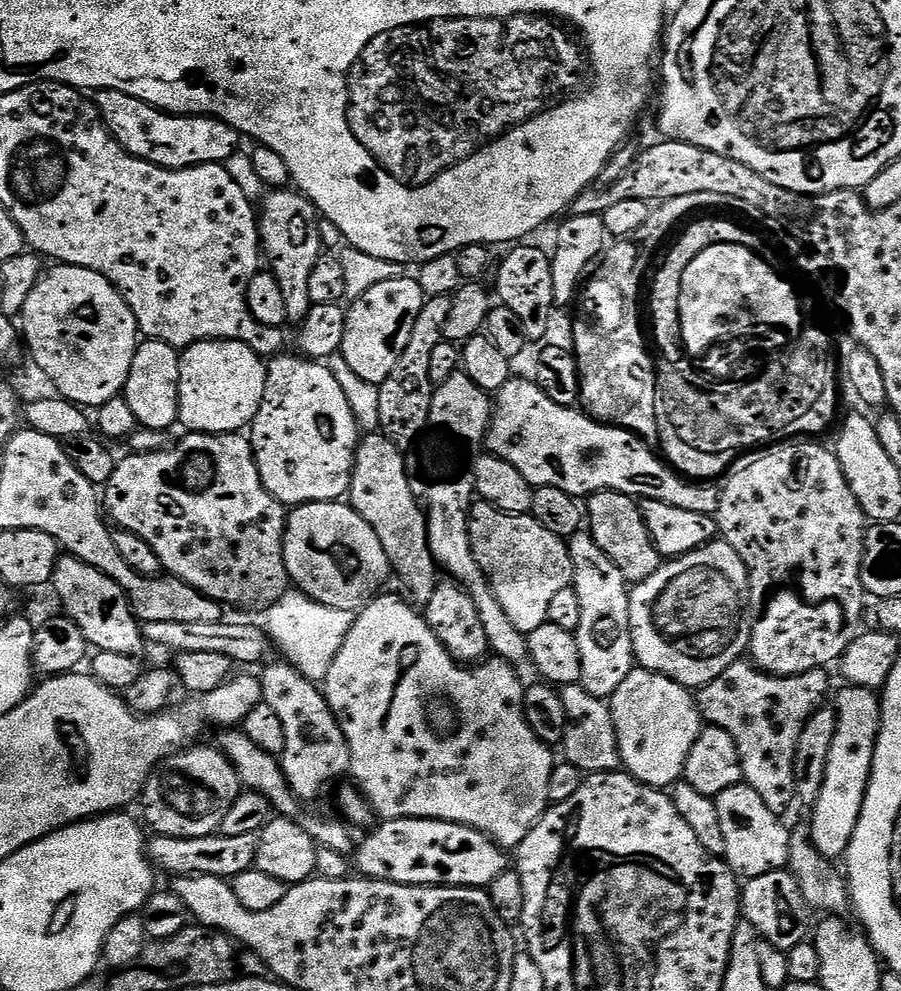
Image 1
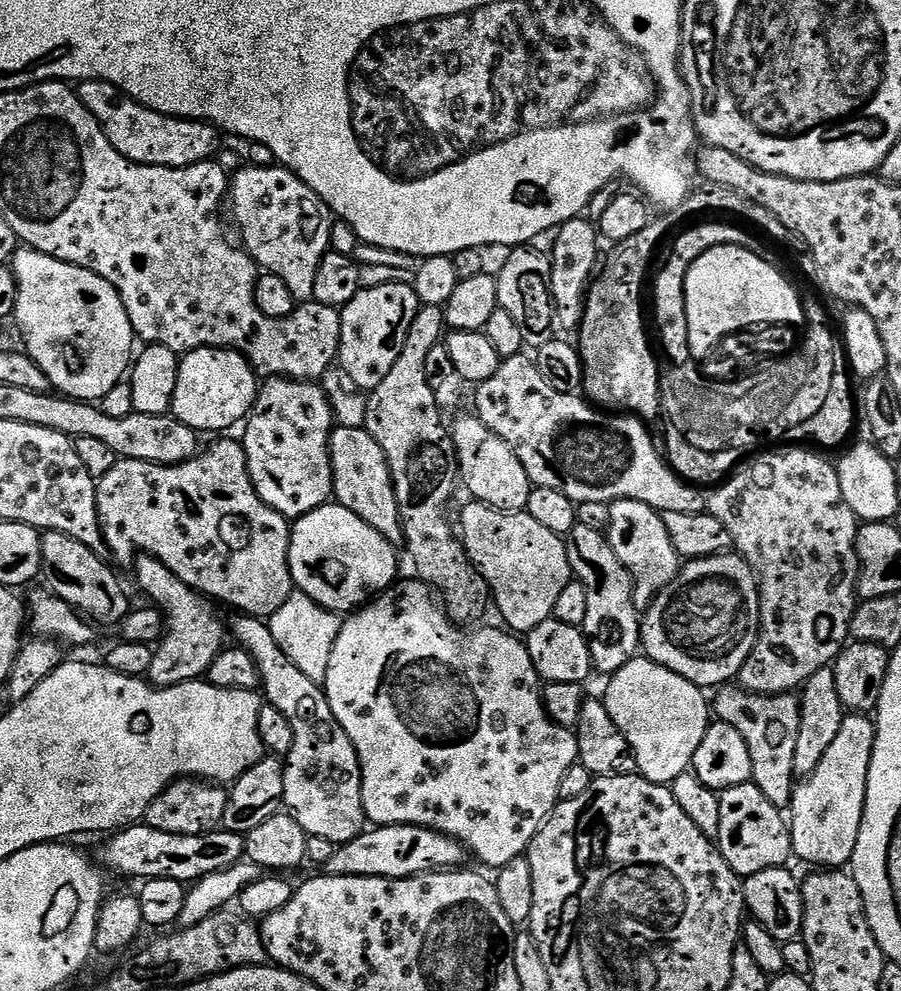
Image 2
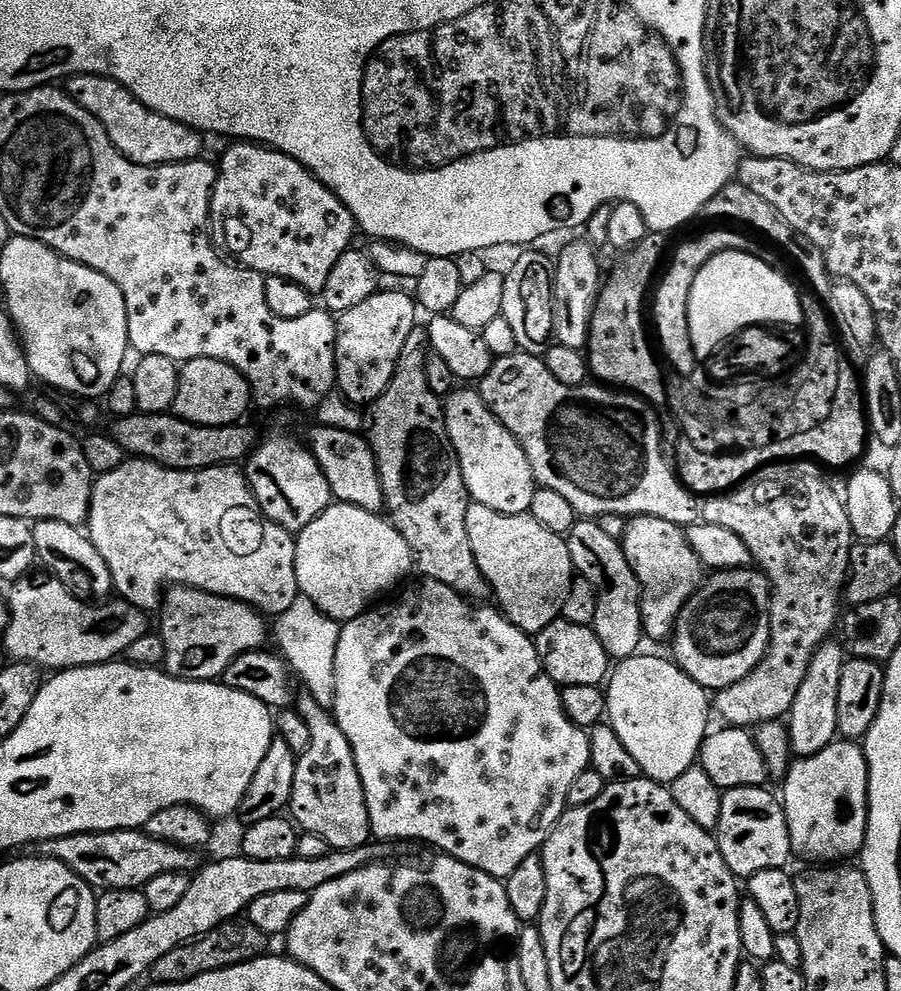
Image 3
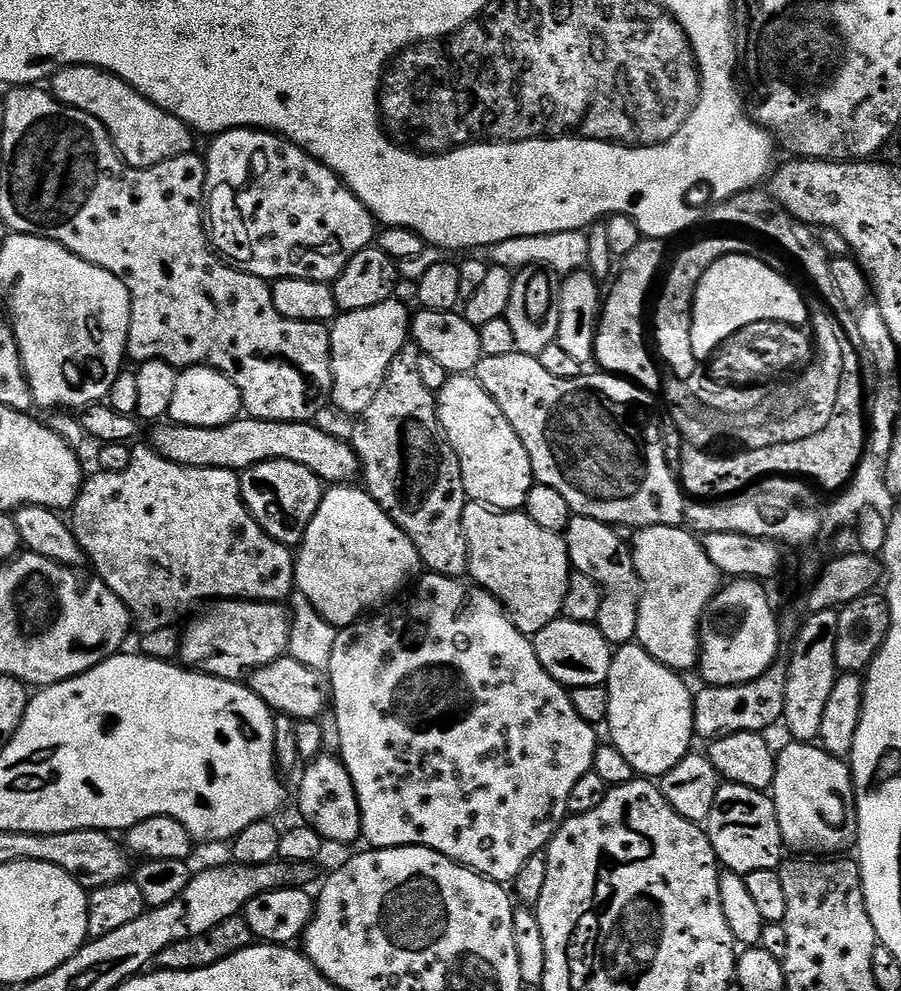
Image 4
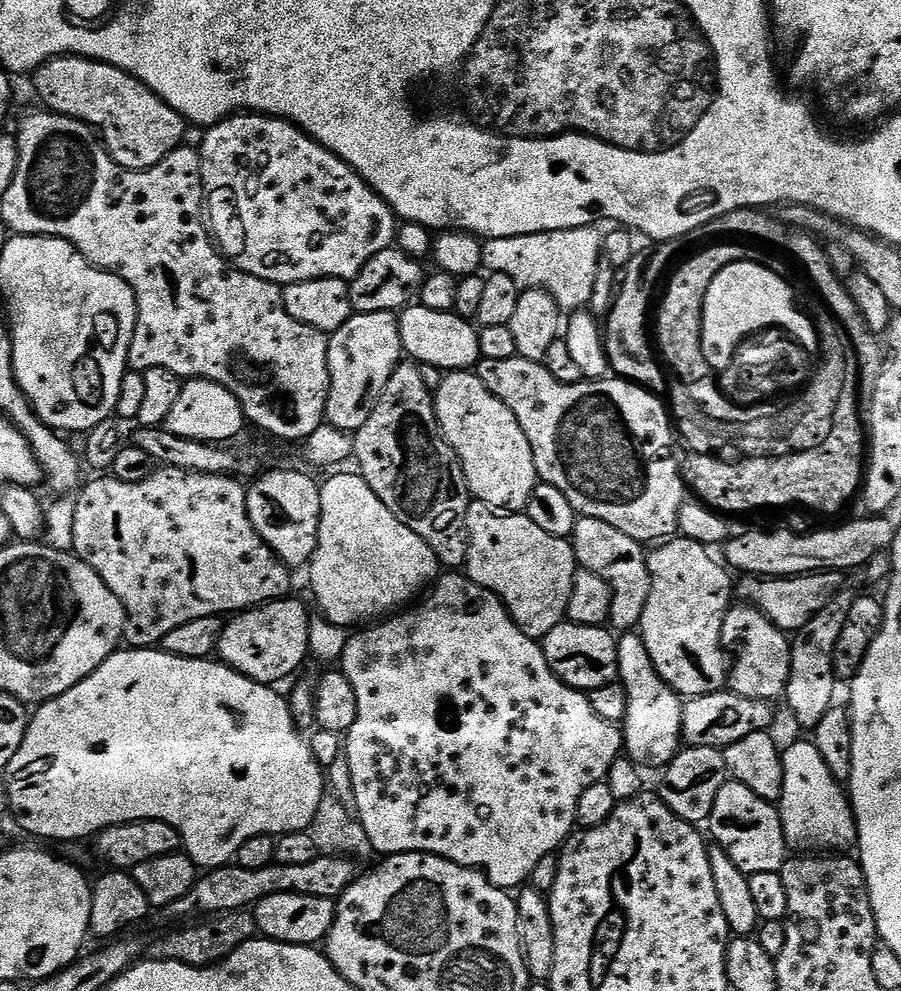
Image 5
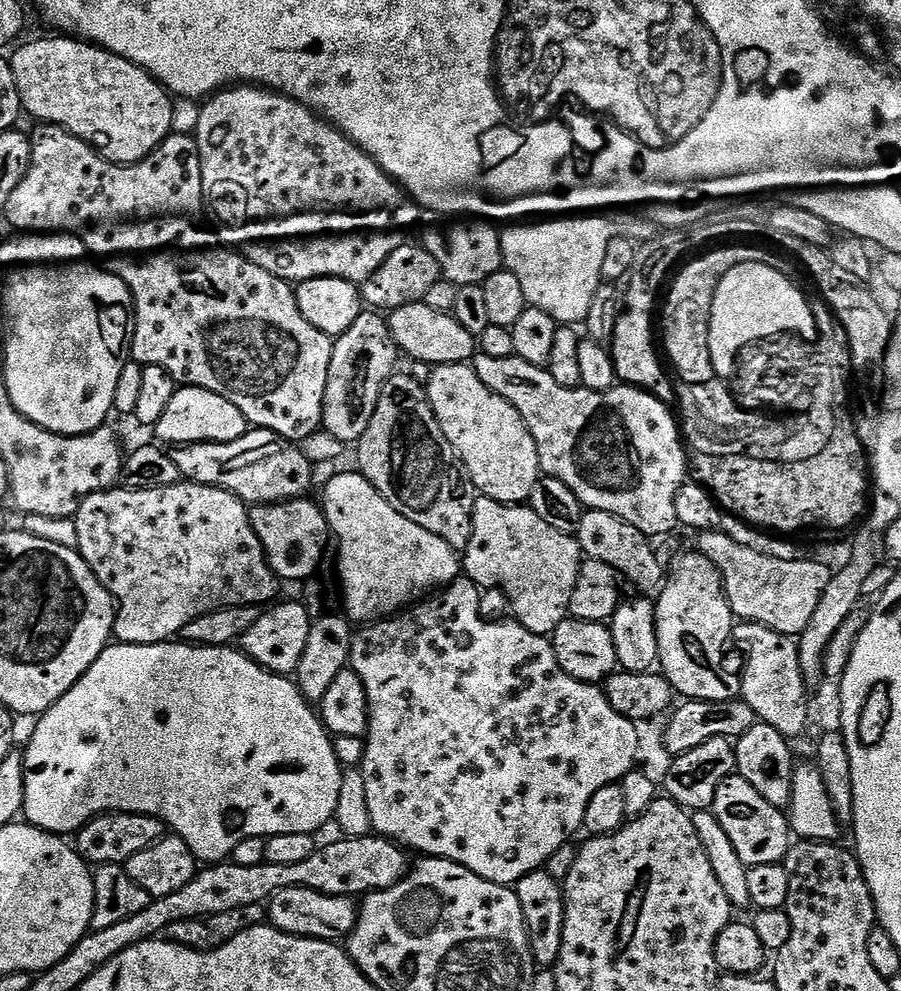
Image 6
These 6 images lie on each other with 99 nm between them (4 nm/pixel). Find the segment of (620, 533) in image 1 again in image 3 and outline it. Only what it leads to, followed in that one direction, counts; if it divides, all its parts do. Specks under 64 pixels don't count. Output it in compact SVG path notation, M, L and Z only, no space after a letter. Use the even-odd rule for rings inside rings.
M634 516L627 524L622 543L640 584L640 616L644 619L644 635L649 641L667 641L676 615L700 587L706 569L700 563L698 554L690 550L687 531L681 525L653 516Z

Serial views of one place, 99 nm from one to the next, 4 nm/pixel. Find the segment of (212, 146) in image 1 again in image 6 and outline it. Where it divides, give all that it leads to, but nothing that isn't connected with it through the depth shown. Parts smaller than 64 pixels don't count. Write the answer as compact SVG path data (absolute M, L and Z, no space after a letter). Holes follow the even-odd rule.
M52 34L49 40L32 40L29 44L21 43L16 53L11 53L10 63L16 89L20 95L20 107L25 113L28 112L34 119L40 120L41 125L52 124L56 128L65 128L70 134L74 134L80 140L85 140L102 159L110 161L112 164L137 164L140 160L146 159L150 153L157 148L168 136L173 135L172 128L172 103L173 97L167 88L153 78L146 70L142 70L133 60L122 58L113 52L107 52L105 48L97 48L95 44L89 44L79 38L69 38L64 34Z

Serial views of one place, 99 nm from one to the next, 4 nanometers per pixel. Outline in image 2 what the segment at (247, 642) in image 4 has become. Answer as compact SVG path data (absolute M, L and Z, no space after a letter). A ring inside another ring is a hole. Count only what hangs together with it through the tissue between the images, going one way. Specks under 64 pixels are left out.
M137 555L134 561L136 584L149 596L151 603L164 614L166 635L153 651L147 679L158 688L173 688L191 680L207 677L212 664L226 647L226 624L216 617L213 605L195 588L187 588L158 558Z

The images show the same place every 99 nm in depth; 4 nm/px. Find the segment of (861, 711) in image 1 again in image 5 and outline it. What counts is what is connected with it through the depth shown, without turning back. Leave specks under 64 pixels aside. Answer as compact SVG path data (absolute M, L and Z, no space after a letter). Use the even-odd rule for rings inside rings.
M811 739L800 740L785 747L782 755L784 781L778 811L788 845L805 844L808 850L848 850L844 848L851 844L853 847L857 839L851 799L845 785L836 780L826 762L822 762L822 754L818 754L815 743Z

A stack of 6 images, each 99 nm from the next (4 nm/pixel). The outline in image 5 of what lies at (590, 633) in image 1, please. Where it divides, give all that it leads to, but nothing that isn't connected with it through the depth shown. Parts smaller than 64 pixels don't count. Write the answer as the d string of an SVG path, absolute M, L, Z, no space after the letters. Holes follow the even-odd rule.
M580 516L577 519L576 529L572 531L570 539L576 549L577 565L583 571L592 572L612 585L611 627L624 628L620 630L635 629L642 618L642 610L646 606L646 598L652 585L645 545L622 534L622 530L614 530L614 526L589 516Z

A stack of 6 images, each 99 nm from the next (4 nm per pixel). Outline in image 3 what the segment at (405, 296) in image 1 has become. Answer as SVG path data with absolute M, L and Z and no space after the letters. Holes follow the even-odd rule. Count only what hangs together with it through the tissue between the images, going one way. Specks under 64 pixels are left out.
M375 292L336 320L336 383L350 404L371 406L390 386L406 338L418 326L418 305L401 292Z

